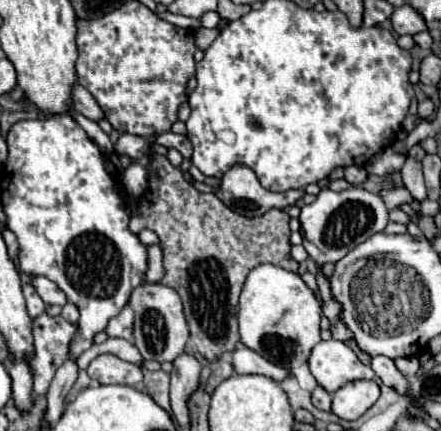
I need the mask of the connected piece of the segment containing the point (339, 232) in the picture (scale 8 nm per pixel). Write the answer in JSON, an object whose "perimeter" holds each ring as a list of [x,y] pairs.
{"perimeter":[[[351,186],[345,192],[333,192],[329,188],[323,188],[313,204],[301,208],[299,222],[301,222],[303,246],[309,252],[311,260],[315,260],[315,264],[321,266],[325,262],[337,262],[369,236],[383,232],[383,228],[389,222],[389,212],[381,196],[371,194],[363,188]]]}

